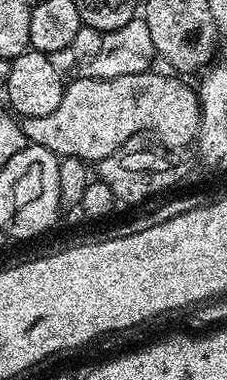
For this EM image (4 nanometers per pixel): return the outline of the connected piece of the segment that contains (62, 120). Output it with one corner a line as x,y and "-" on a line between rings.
148,70
145,72
139,72
139,74
129,74
129,75
119,75
113,78
99,78
97,76
83,75
81,79
77,79
73,82
71,80
66,84
64,88
62,99
59,105
52,113
44,117
33,117
33,118
22,118
20,120
20,127
23,131
23,135
26,136
30,144
35,143
41,145
43,148
49,149
55,155
60,158
65,157
78,157
86,163
98,163
105,157
112,155
121,144
124,144
126,140
131,138
136,138
141,135
143,131
151,131
158,138
158,144
164,146
168,150
184,150
190,142
194,142
194,139
198,136
199,125
200,125
200,103
198,92
193,88
189,87
187,84
183,83
181,80
177,79
178,76
163,75
161,73
155,73
154,70

